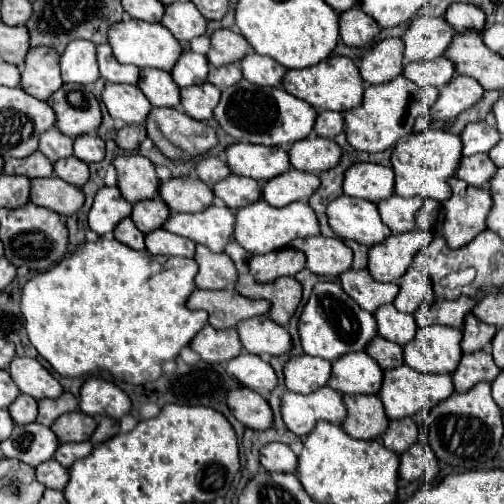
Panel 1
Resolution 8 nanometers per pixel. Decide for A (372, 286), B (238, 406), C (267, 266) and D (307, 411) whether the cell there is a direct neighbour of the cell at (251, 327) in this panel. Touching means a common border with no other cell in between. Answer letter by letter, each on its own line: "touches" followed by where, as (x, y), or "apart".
A: apart
B: apart
C: apart
D: apart

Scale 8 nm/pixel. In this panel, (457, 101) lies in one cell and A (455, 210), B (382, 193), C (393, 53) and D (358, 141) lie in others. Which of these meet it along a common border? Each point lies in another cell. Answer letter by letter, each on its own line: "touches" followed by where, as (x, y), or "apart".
A: apart
B: apart
C: apart
D: touches (434, 103)

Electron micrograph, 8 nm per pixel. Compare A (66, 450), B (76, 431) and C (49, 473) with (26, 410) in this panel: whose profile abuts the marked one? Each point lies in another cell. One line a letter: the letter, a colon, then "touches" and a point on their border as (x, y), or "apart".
A: apart
B: apart
C: apart

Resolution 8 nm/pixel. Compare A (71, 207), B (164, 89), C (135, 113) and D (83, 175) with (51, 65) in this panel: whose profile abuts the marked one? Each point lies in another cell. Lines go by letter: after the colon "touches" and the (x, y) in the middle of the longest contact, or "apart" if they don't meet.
A: apart
B: apart
C: apart
D: apart

